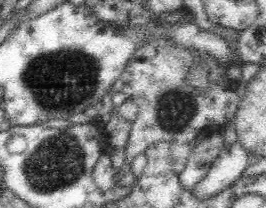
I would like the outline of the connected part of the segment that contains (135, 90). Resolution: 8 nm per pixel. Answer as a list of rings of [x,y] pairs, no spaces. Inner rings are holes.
[[[166,41],[139,48],[128,60],[124,71],[112,88],[115,93],[121,92],[127,95],[138,108],[138,116],[132,122],[132,128],[129,131],[124,166],[116,169],[116,181],[130,172],[132,159],[156,141],[170,143],[172,168],[181,173],[186,166],[188,156],[203,138],[209,137],[213,132],[221,131],[235,121],[240,96],[234,91],[226,90],[224,67],[224,65],[218,65],[206,53],[200,53],[194,48],[174,47],[172,43],[166,43]],[[196,58],[203,58],[203,62],[211,71],[209,88],[202,93],[192,89],[186,83],[188,68],[194,64]]]

